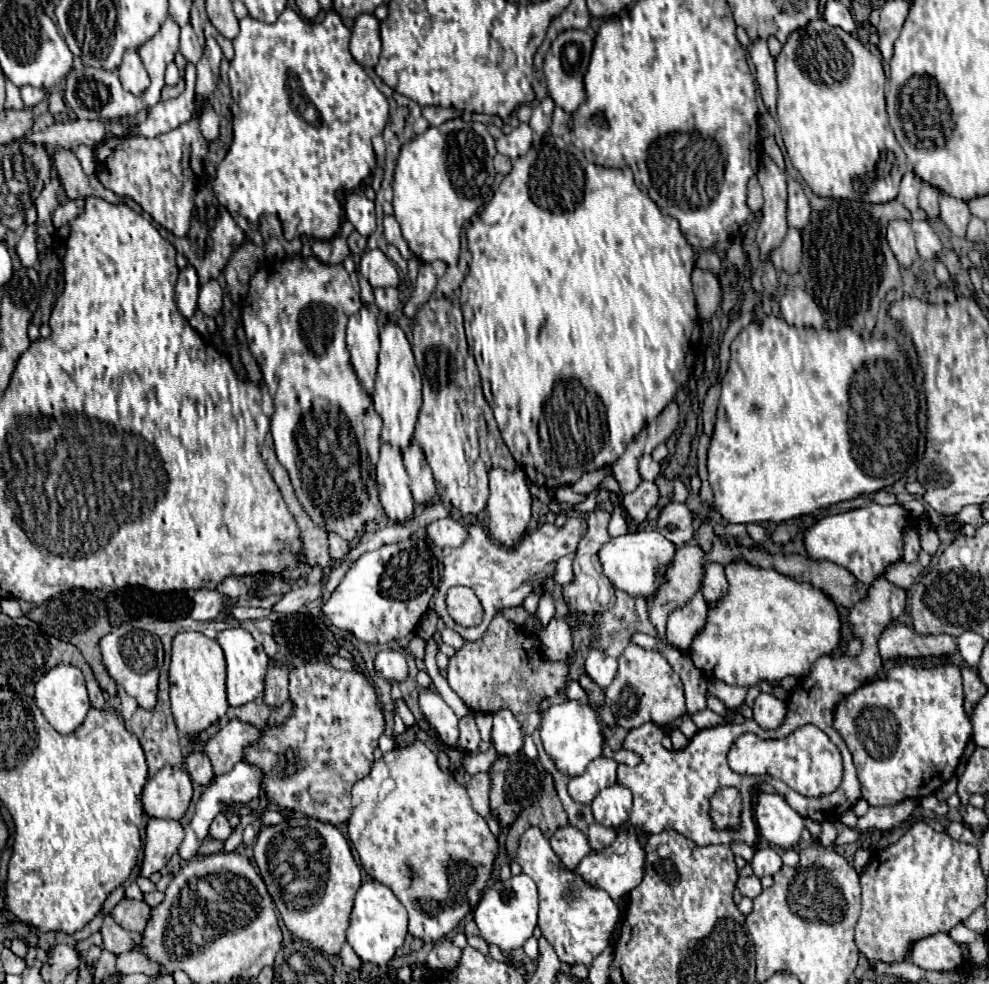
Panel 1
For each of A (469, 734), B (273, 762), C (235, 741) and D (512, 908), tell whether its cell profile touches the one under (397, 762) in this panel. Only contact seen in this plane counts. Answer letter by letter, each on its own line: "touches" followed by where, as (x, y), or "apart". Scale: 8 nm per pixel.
A: apart
B: touches (353, 786)
C: apart
D: touches (480, 893)

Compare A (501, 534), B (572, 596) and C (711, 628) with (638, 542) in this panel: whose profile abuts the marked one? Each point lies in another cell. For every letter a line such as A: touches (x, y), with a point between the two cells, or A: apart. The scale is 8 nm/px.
A: apart
B: touches (601, 564)
C: apart

